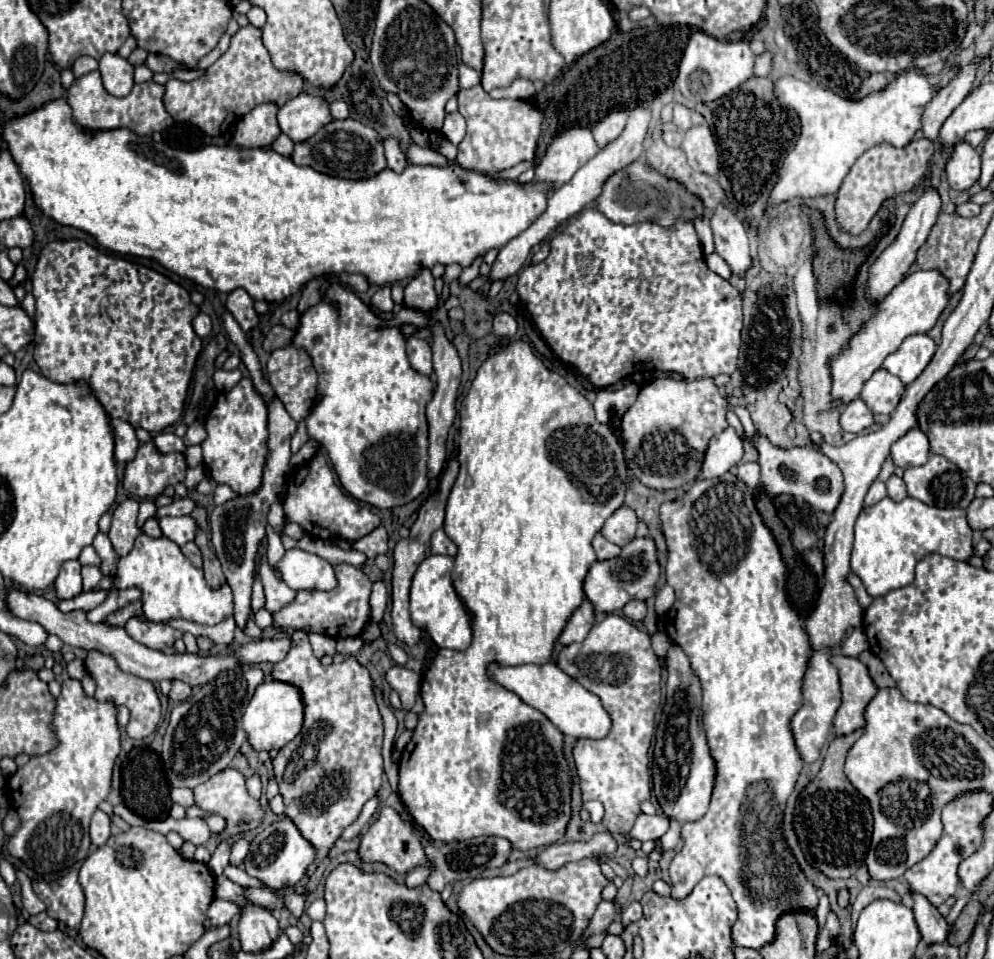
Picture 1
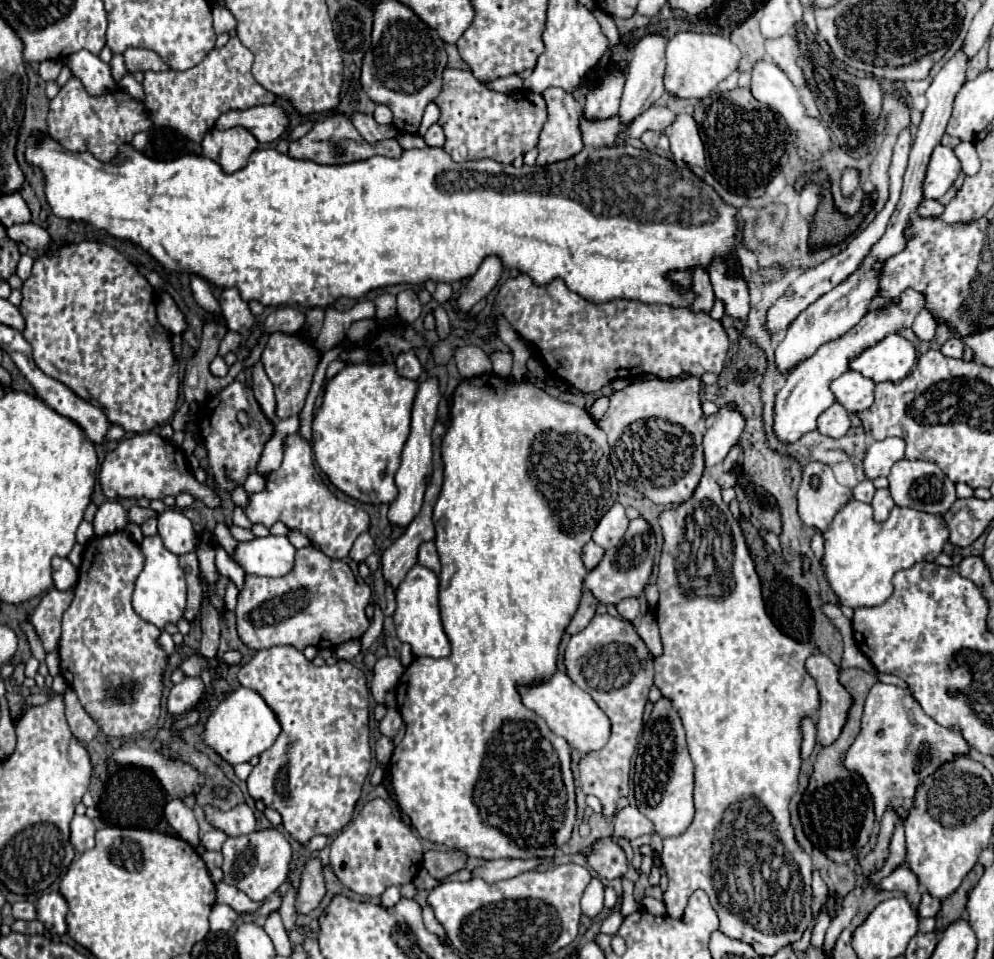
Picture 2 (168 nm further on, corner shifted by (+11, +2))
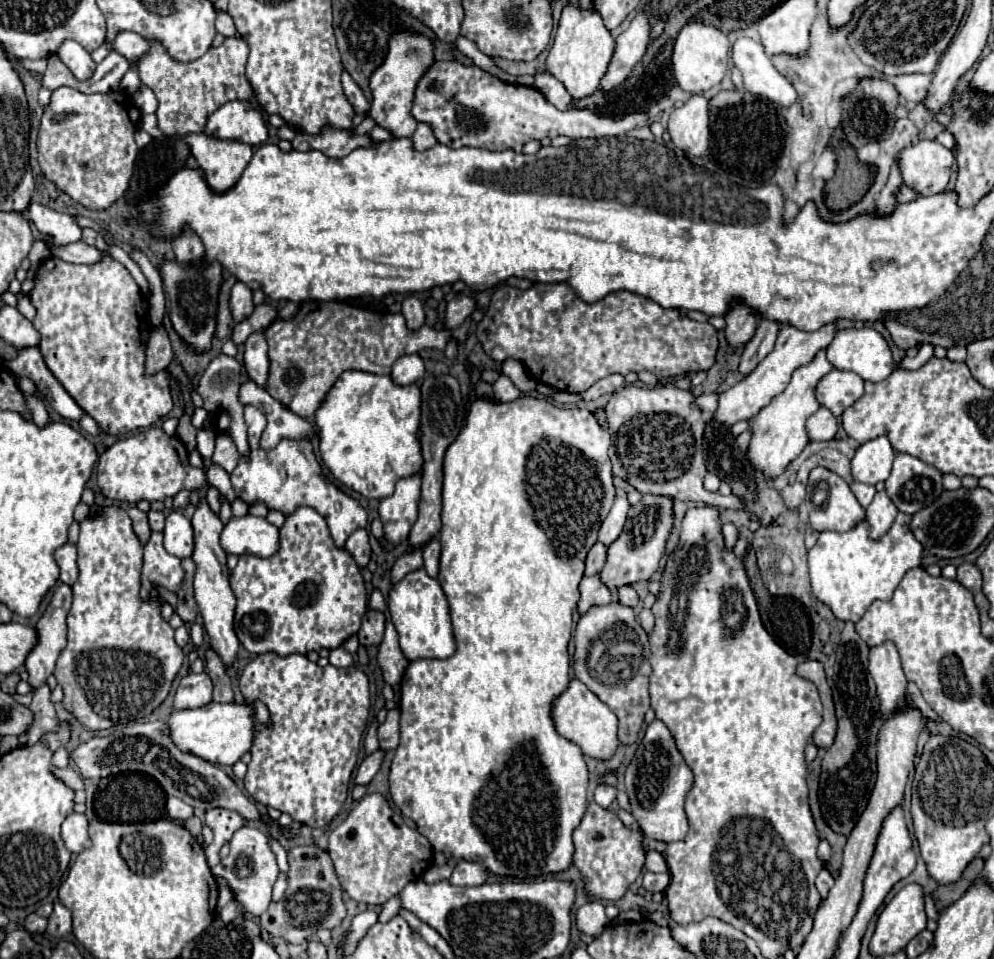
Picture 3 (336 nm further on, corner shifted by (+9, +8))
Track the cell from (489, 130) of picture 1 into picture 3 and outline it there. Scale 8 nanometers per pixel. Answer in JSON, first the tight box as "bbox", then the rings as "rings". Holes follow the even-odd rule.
{"bbox":[411,62,647,152],"rings":[[[433,62],[429,70],[421,76],[417,88],[415,88],[415,98],[413,98],[413,108],[411,114],[417,122],[423,122],[431,126],[435,132],[435,138],[439,144],[445,144],[449,148],[483,148],[483,150],[515,150],[521,152],[521,148],[531,142],[531,140],[543,140],[545,136],[557,138],[557,136],[569,136],[569,138],[603,138],[603,136],[619,136],[625,134],[633,128],[645,126],[647,124],[647,114],[645,112],[635,112],[627,114],[621,118],[609,118],[609,116],[599,116],[591,110],[557,110],[539,90],[529,88],[529,86],[519,86],[519,84],[507,84],[489,72],[477,68],[477,66],[463,66],[459,62]]]}

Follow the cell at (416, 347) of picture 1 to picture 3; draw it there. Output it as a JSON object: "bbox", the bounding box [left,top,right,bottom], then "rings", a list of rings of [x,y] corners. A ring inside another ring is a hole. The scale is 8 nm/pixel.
{"bbox":[391,354,425,386],"rings":[[[409,354],[409,356],[395,360],[391,380],[399,386],[407,386],[407,384],[421,380],[423,374],[425,374],[425,366],[423,366],[423,360],[419,358],[419,354]]]}

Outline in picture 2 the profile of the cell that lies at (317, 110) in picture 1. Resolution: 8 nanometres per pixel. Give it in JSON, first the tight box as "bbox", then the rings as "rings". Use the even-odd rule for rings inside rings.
{"bbox":[215,104,289,142],"rings":[[[263,104],[249,110],[227,112],[217,120],[215,128],[221,130],[223,126],[223,130],[227,130],[233,128],[235,124],[245,126],[249,132],[255,134],[259,142],[273,142],[279,140],[289,130],[289,114],[285,108],[277,104]]]}

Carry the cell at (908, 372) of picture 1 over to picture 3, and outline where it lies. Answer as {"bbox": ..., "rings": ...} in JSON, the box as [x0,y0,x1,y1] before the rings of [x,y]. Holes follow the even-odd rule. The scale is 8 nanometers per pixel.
{"bbox":[827,328,895,382],"rings":[[[849,328],[849,330],[837,330],[833,342],[827,348],[827,360],[837,370],[849,370],[859,374],[863,380],[869,382],[881,382],[895,370],[895,360],[891,356],[889,344],[885,338],[873,330],[873,328]]]}

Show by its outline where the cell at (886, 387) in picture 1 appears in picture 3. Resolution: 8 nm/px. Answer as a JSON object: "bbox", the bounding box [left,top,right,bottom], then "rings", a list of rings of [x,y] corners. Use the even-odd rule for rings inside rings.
{"bbox":[815,370,863,418],"rings":[[[831,370],[815,386],[817,402],[827,410],[831,410],[831,414],[835,414],[837,418],[845,408],[849,408],[855,400],[859,400],[861,394],[863,380],[855,372]]]}

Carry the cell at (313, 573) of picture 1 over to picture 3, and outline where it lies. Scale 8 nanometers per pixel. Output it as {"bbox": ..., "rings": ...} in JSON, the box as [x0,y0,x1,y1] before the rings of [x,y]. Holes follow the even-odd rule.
{"bbox":[221,514,279,558],"rings":[[[253,514],[233,516],[221,532],[221,546],[227,554],[257,554],[267,558],[279,548],[279,528]]]}

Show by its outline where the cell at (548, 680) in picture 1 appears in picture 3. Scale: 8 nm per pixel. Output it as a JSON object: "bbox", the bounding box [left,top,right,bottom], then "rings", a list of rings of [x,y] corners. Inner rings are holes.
{"bbox":[553,680,617,760],"rings":[[[571,680],[569,688],[553,702],[553,720],[557,732],[569,742],[577,744],[585,756],[595,760],[611,760],[617,752],[617,716],[603,704],[581,680]]]}

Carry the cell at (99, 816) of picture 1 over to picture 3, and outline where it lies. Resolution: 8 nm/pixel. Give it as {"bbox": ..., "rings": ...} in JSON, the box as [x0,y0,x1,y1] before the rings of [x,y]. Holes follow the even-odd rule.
{"bbox":[61,812,91,854],"rings":[[[73,812],[73,814],[67,816],[67,820],[61,826],[61,838],[63,838],[69,852],[79,854],[79,852],[83,852],[85,848],[91,846],[87,826],[89,824],[87,824],[85,814],[75,814]]]}

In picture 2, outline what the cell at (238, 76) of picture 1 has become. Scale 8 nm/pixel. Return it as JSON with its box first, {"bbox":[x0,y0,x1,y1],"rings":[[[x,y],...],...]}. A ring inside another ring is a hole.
{"bbox":[143,34,277,142],"rings":[[[231,34],[223,48],[213,48],[203,62],[179,74],[167,72],[145,72],[143,90],[149,118],[159,128],[175,128],[193,142],[201,142],[203,136],[215,126],[217,118],[231,110],[245,110],[259,104],[273,104],[277,96],[265,90],[251,74],[253,52],[247,50],[237,34]]]}

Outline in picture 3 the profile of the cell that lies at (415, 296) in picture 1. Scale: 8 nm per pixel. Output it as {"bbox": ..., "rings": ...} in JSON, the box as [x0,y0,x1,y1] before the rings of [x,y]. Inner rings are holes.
{"bbox":[401,296,425,330],"rings":[[[407,296],[403,300],[403,310],[401,312],[405,316],[405,322],[407,322],[409,330],[419,330],[419,326],[423,326],[423,322],[425,322],[423,306],[415,296]]]}

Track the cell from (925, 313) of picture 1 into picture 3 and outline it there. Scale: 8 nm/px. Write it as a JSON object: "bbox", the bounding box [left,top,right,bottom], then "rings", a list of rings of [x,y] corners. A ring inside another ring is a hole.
{"bbox":[747,350,833,482],"rings":[[[821,350],[815,360],[807,366],[801,366],[793,372],[793,378],[789,386],[775,396],[765,408],[761,408],[753,416],[751,426],[751,442],[747,450],[747,460],[753,466],[753,470],[761,472],[767,482],[773,482],[779,474],[785,472],[785,468],[801,454],[801,450],[809,444],[809,436],[805,432],[805,422],[815,410],[819,410],[819,402],[815,398],[815,384],[831,370],[833,366],[825,358],[825,350]]]}

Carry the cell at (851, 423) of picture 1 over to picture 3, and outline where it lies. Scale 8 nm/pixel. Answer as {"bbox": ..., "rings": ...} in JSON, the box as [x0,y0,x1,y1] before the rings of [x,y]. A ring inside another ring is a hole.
{"bbox":[807,408,837,442],"rings":[[[819,408],[809,420],[807,420],[807,436],[813,442],[821,440],[833,440],[837,432],[837,420],[827,408]]]}

